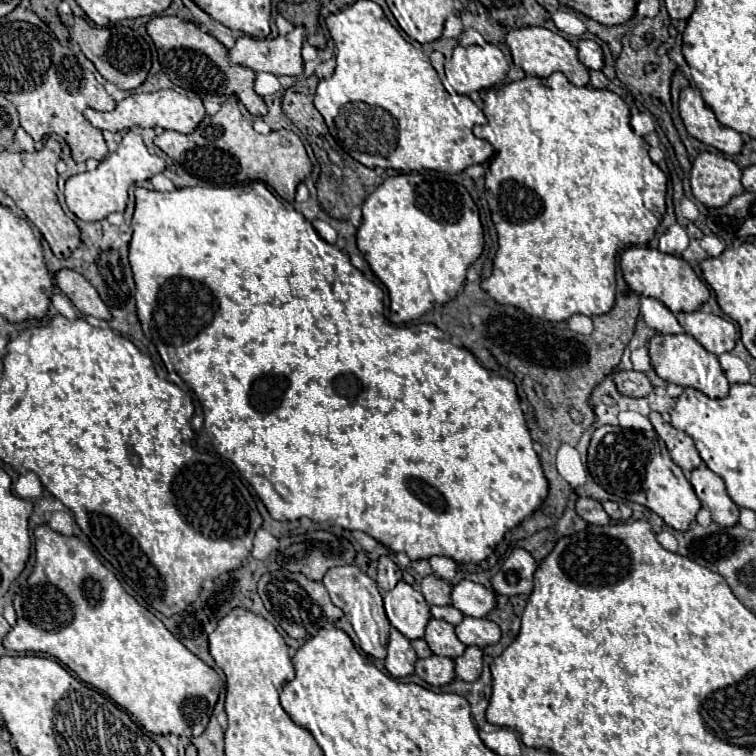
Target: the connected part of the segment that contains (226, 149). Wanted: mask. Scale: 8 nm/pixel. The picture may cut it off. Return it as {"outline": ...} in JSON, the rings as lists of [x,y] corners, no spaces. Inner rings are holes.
{"outline":[[[234,96],[222,104],[220,112],[204,116],[192,134],[164,130],[164,134],[156,136],[154,144],[174,158],[188,174],[206,184],[230,186],[246,180],[260,180],[272,186],[286,202],[294,202],[296,186],[312,172],[312,162],[304,150],[304,144],[292,130],[276,130],[268,136],[258,134],[242,116]]]}

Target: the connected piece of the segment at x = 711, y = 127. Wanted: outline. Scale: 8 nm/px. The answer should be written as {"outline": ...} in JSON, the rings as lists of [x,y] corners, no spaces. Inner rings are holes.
{"outline":[[[688,86],[680,92],[680,116],[688,134],[696,140],[710,144],[728,156],[740,152],[742,136],[716,120],[714,110],[702,100],[698,88]]]}

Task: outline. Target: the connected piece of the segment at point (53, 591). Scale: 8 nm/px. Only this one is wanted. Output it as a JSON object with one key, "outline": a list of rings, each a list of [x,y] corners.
{"outline":[[[48,524],[34,530],[36,566],[26,582],[22,594],[14,598],[18,614],[16,626],[4,638],[4,646],[14,652],[42,652],[56,658],[62,666],[72,670],[80,680],[106,692],[114,702],[126,708],[152,734],[200,736],[220,692],[218,674],[196,658],[180,640],[176,640],[166,626],[144,606],[140,606],[118,582],[118,578],[94,556],[94,552],[76,536],[62,536],[50,530]]]}

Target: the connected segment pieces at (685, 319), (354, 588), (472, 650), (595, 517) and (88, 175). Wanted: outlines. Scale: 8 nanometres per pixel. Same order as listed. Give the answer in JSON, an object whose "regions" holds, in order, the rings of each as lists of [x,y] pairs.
{"regions":[[[[680,312],[676,314],[686,334],[694,336],[708,352],[720,356],[730,352],[736,344],[736,328],[722,316],[706,312]]],[[[354,564],[328,570],[328,574],[324,574],[322,582],[324,582],[332,602],[340,610],[344,610],[346,620],[354,626],[354,632],[360,638],[360,648],[374,658],[386,658],[386,644],[388,644],[391,624],[388,624],[388,618],[386,618],[386,612],[382,606],[382,596],[378,592],[378,584]]],[[[468,646],[466,652],[454,660],[456,676],[464,682],[474,682],[482,674],[482,648]]],[[[578,498],[576,502],[576,512],[590,524],[598,524],[598,526],[606,526],[610,522],[608,514],[604,512],[602,504],[592,500],[592,498]]],[[[126,132],[122,142],[118,144],[118,150],[114,154],[108,154],[94,172],[82,172],[66,180],[66,188],[64,188],[66,206],[80,220],[88,220],[88,222],[104,220],[112,212],[124,212],[128,202],[128,188],[132,184],[150,180],[154,174],[164,172],[164,168],[166,168],[166,160],[150,154],[140,134]]]]}

